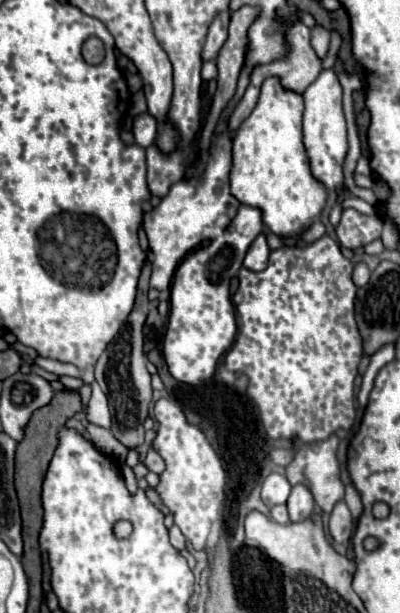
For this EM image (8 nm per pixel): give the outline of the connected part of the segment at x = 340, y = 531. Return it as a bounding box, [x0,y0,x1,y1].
[329,501,353,543]

